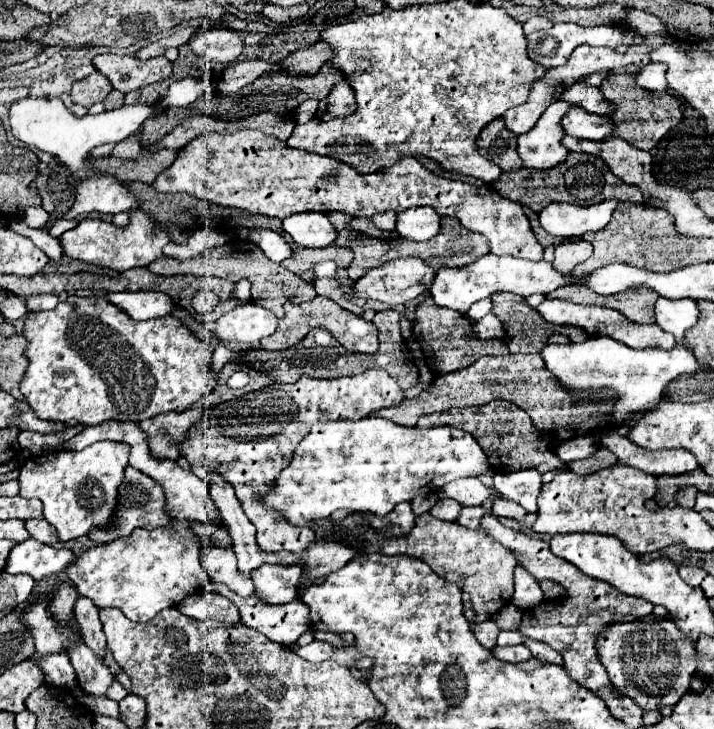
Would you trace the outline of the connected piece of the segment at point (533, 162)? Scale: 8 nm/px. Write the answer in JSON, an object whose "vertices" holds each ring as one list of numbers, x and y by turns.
{"vertices":[[561,99,547,107,537,125,517,137,517,153,527,169,553,169,563,163,569,151,563,147,561,139,565,135,561,127,561,119,569,109,569,103]]}

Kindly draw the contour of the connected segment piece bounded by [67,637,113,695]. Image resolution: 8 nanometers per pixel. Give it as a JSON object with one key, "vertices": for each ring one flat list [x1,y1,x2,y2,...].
{"vertices":[[81,637,73,645,69,645,67,655,71,659,71,665,75,667,81,689,91,695,105,695,109,685,113,683,113,673,105,665,105,661,95,655]]}

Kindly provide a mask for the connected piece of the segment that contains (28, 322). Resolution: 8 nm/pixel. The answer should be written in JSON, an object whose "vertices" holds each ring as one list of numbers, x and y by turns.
{"vertices":[[67,297,67,301,59,303,55,309,51,311,41,311,41,313,29,313,25,319,25,327,23,327,23,337,27,339,27,349,25,349,25,357,29,361,27,365,27,373,21,381,21,393,25,397,25,401,31,405,31,409,35,411,35,415,39,415,39,419,47,419,47,421,61,421,61,423,83,423,83,425,97,425,103,423,107,419,119,419,119,421,143,421,143,419,151,419,159,413,167,413,167,411,185,411,191,405,195,405,201,397,205,397,207,393,211,393,217,385,217,375,211,371,211,355,213,349,197,339,187,327,183,327,183,323,173,317,173,315,165,315,159,319,151,319,151,321,135,321,131,319,123,309,115,307,113,303,109,303,107,299,97,299,97,297]]}

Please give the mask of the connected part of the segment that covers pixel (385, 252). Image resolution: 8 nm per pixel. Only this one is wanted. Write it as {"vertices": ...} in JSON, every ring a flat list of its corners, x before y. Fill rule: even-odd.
{"vertices":[[361,237,361,239,355,239,355,241,347,241,343,245,347,245,355,253,355,259,351,261,351,265,347,269,349,277,353,281,357,281,359,277,363,277,369,267,379,267,385,261,397,257,397,253,393,249,393,243,379,241,379,239]]}

